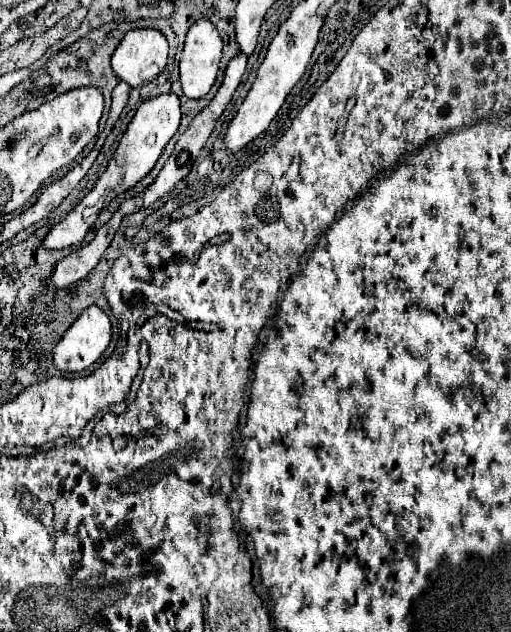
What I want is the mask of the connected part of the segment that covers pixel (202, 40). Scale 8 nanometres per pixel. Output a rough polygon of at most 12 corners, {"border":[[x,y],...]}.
{"border":[[199,19],[179,61],[183,95],[201,99],[217,79],[221,37]]}

